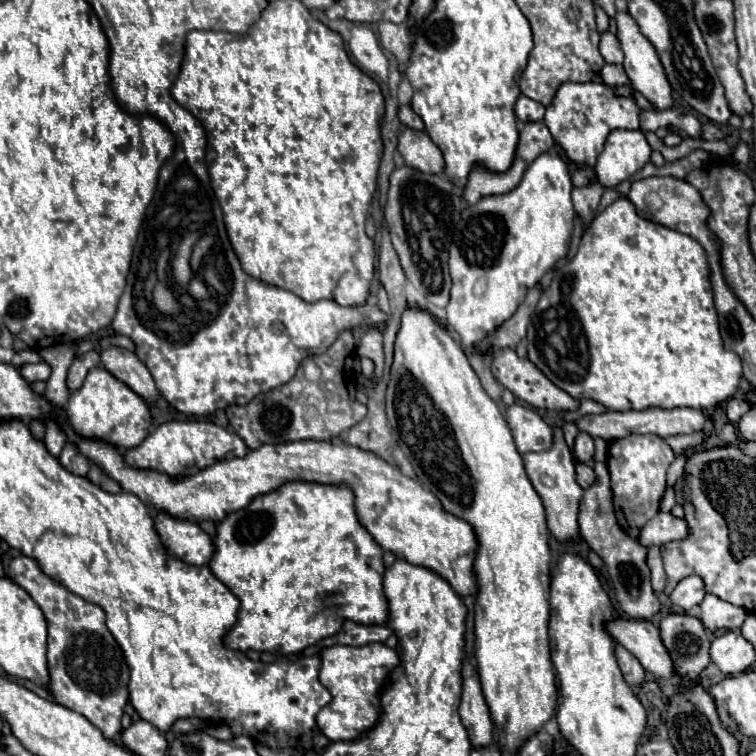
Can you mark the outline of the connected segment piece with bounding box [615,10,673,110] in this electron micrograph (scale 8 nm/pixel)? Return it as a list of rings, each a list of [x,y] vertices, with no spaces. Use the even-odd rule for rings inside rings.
[[[619,10],[615,14],[615,24],[617,24],[617,40],[621,44],[621,50],[625,54],[625,60],[623,60],[623,68],[633,84],[633,88],[637,92],[641,92],[649,102],[655,104],[657,110],[667,110],[673,106],[673,98],[671,98],[671,86],[667,82],[667,76],[665,76],[665,70],[661,66],[661,60],[653,48],[653,44],[649,44],[649,40],[645,40],[645,36],[641,36],[641,30],[637,28],[637,22],[633,20],[633,16],[627,14],[627,10]]]

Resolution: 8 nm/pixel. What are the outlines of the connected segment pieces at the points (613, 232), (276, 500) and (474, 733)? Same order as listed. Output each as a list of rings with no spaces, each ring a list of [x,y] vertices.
[[[617,198],[613,204],[609,204],[599,216],[591,220],[591,224],[585,226],[579,250],[575,258],[571,258],[563,268],[559,268],[549,284],[549,290],[543,292],[535,316],[527,328],[527,358],[561,390],[571,394],[577,400],[591,398],[599,404],[603,404],[609,410],[625,412],[625,408],[677,408],[677,406],[689,406],[699,410],[715,410],[717,404],[729,400],[735,396],[741,380],[741,360],[737,354],[727,352],[723,348],[723,340],[719,334],[719,322],[717,312],[713,306],[713,290],[709,282],[709,266],[703,246],[693,240],[691,236],[685,236],[677,230],[665,228],[663,224],[651,222],[641,218],[635,212],[635,206],[627,198]]]
[[[287,482],[287,484],[279,486],[277,490],[273,490],[269,494],[257,496],[243,510],[231,512],[231,514],[225,516],[225,520],[217,522],[215,538],[213,538],[215,552],[211,556],[209,568],[239,598],[237,624],[223,636],[223,642],[225,642],[227,648],[233,648],[233,650],[239,650],[239,652],[257,650],[257,652],[273,652],[277,656],[287,656],[287,654],[297,654],[297,652],[317,644],[319,640],[335,634],[341,628],[345,618],[349,618],[353,622],[359,622],[359,624],[385,624],[387,622],[387,600],[385,600],[383,586],[381,586],[383,574],[385,574],[383,550],[371,538],[371,534],[359,524],[359,520],[355,516],[353,500],[355,500],[355,496],[347,486],[325,486],[325,484],[313,484],[313,482]]]
[[[463,660],[463,692],[459,704],[459,716],[469,732],[473,746],[487,746],[493,742],[493,722],[489,716],[489,706],[481,692],[481,682],[475,676],[475,666]]]

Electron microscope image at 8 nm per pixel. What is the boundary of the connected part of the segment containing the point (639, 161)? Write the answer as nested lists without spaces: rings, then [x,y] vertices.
[[[613,130],[595,164],[597,180],[605,188],[613,188],[641,170],[649,158],[651,146],[641,130]]]

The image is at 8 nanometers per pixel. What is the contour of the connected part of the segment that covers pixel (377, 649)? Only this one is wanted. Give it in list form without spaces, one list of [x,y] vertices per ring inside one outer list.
[[[385,644],[365,646],[329,646],[319,652],[321,668],[319,682],[331,692],[333,700],[317,714],[319,730],[331,740],[355,740],[361,732],[369,730],[379,716],[379,690],[393,666],[399,664],[395,650]]]

